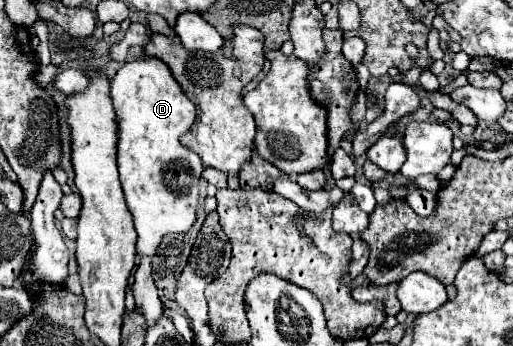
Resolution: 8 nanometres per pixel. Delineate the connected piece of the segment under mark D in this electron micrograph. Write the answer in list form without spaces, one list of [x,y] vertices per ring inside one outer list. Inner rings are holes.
[[[140,56],[138,60],[126,62],[112,78],[110,96],[118,116],[118,172],[126,204],[134,216],[138,232],[136,248],[142,258],[134,275],[132,293],[150,328],[162,316],[162,300],[152,278],[150,256],[156,252],[164,234],[188,232],[196,220],[198,182],[204,164],[198,154],[182,146],[180,138],[194,126],[198,114],[160,58]]]

